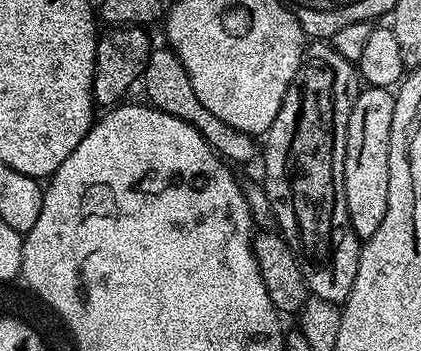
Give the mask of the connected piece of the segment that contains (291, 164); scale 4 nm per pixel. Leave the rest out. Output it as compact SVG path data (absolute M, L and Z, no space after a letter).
M311 43L305 49L305 63L300 65L285 99L281 103L281 111L277 111L277 119L273 119L271 130L265 135L267 146L262 146L261 161L263 159L263 178L261 184L263 190L269 195L269 203L273 207L275 224L287 246L295 252L295 258L299 261L301 271L305 275L305 283L308 290L314 296L334 303L346 301L349 291L353 291L353 279L357 279L357 263L359 262L359 250L361 239L353 231L349 223L349 211L345 203L345 183L343 182L343 172L345 171L345 143L347 142L347 128L349 127L349 115L351 108L355 106L355 98L361 92L361 81L357 76L357 69L352 62L346 61L343 55L332 47L329 43Z

